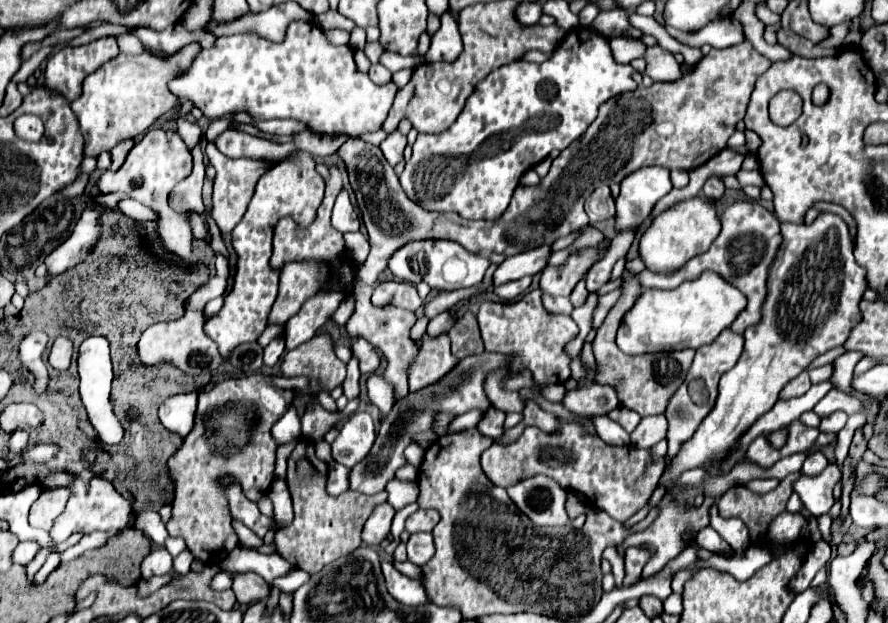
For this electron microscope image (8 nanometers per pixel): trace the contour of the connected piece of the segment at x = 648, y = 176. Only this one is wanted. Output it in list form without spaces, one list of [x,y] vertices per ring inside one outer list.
[[[645,166],[621,182],[621,192],[615,198],[617,214],[615,214],[615,230],[637,230],[653,210],[655,202],[671,192],[669,170],[661,166]]]

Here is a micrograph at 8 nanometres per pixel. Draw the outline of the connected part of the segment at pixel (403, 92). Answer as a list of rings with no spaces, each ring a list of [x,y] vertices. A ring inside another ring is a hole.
[[[489,2],[485,6],[477,4],[461,10],[459,32],[465,46],[461,56],[453,64],[435,62],[417,66],[409,84],[397,92],[383,130],[395,130],[399,120],[405,116],[419,132],[443,132],[457,120],[465,106],[465,100],[471,96],[477,82],[481,82],[489,72],[503,64],[519,60],[527,50],[539,50],[545,54],[553,52],[557,48],[557,42],[561,42],[561,38],[565,36],[565,30],[557,24],[545,28],[525,28],[513,16],[515,6],[517,2]]]

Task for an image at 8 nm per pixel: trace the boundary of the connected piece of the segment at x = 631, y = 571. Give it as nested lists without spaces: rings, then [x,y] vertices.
[[[635,546],[625,550],[625,578],[623,578],[623,586],[631,586],[631,584],[641,580],[641,568],[645,566],[645,562],[651,556],[653,554],[645,554],[645,550],[635,548]]]

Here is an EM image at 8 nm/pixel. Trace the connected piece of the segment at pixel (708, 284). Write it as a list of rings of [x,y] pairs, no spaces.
[[[705,270],[699,278],[683,282],[675,290],[645,290],[617,332],[617,346],[625,354],[671,352],[711,344],[745,310],[747,298],[719,274]]]

